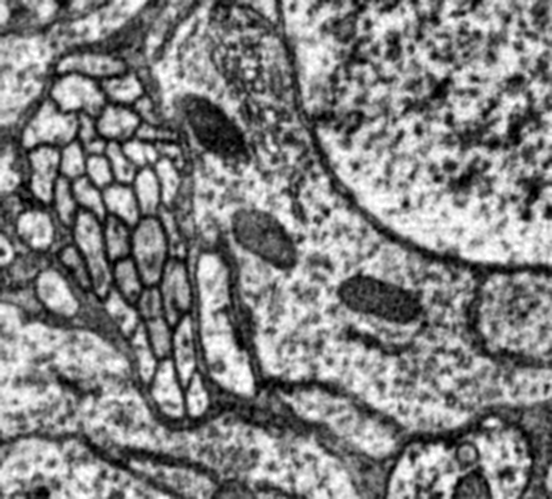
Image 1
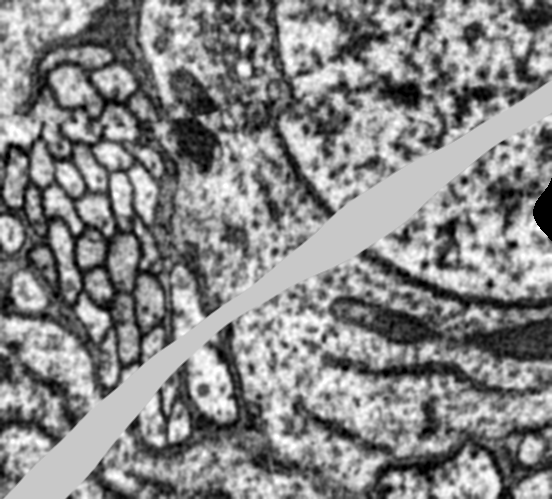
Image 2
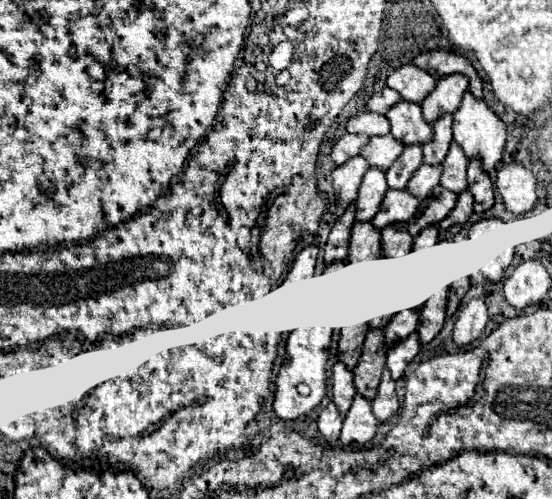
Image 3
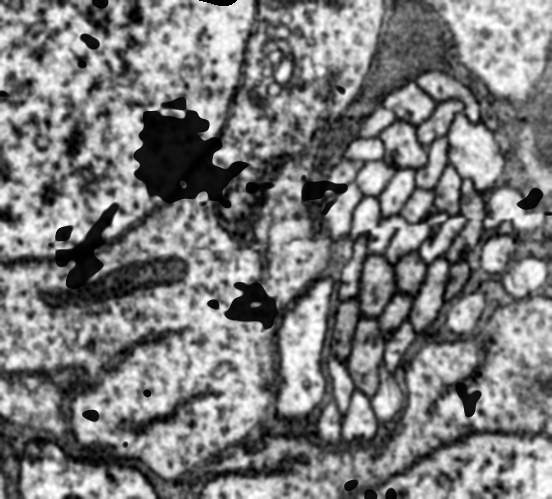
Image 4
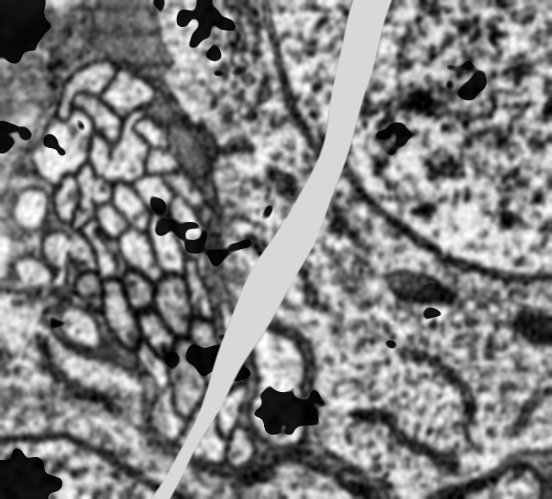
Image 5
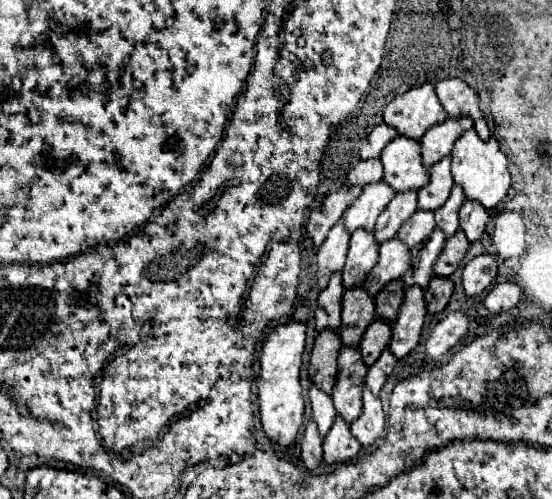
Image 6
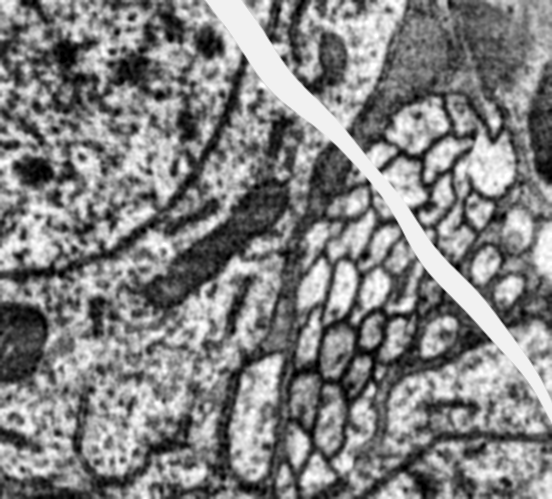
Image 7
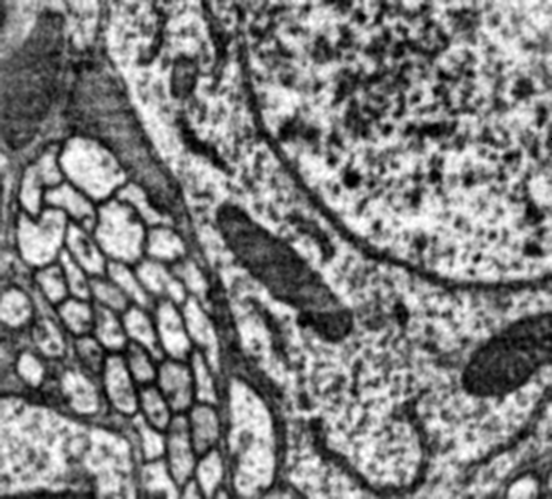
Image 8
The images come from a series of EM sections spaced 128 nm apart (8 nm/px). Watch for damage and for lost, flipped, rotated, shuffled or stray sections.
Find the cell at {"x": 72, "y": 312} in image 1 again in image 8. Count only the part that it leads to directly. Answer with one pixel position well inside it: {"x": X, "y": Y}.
{"x": 78, "y": 392}

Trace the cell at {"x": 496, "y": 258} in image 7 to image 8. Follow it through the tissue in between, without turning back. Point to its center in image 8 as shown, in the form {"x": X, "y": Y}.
{"x": 49, "y": 342}

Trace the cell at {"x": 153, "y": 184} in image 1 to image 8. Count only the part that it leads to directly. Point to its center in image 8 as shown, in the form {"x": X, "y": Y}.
{"x": 176, "y": 345}

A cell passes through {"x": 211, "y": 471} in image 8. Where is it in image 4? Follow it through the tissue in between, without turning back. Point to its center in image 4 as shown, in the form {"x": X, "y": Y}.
{"x": 342, "y": 385}

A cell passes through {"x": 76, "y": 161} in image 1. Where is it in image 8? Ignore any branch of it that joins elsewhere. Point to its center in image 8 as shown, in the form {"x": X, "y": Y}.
{"x": 76, "y": 280}

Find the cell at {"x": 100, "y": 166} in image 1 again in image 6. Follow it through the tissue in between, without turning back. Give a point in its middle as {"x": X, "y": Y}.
{"x": 418, "y": 230}

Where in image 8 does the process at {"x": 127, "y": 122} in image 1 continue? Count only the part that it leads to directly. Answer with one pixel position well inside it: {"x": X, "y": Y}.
{"x": 120, "y": 236}

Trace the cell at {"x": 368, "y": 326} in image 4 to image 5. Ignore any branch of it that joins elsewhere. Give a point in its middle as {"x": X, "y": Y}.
{"x": 184, "y": 371}

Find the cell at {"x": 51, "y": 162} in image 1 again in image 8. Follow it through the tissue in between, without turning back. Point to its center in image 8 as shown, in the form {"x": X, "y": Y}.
{"x": 54, "y": 288}

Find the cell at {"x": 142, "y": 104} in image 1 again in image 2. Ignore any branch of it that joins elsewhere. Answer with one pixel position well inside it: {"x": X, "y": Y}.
{"x": 141, "y": 108}

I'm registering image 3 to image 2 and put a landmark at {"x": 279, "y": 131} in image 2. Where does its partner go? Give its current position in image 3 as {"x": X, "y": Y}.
{"x": 209, "y": 113}

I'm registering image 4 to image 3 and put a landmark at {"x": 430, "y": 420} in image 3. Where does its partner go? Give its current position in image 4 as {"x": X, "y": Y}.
{"x": 432, "y": 403}

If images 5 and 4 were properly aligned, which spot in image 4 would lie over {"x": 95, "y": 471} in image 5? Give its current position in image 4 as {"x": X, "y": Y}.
{"x": 445, "y": 467}

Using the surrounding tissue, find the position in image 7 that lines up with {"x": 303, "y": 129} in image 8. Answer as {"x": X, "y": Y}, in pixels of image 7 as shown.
{"x": 189, "y": 116}

